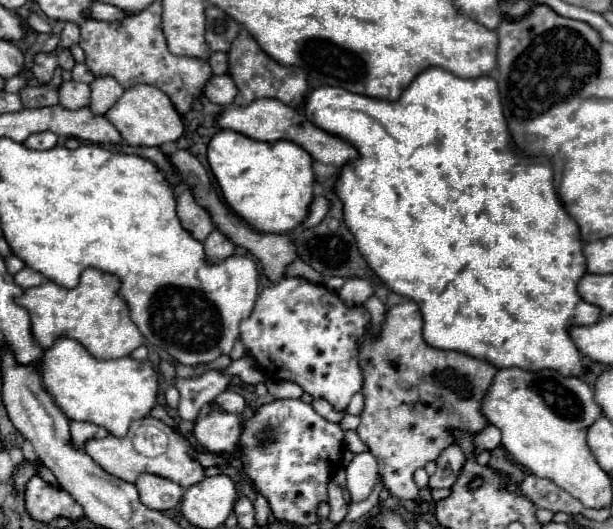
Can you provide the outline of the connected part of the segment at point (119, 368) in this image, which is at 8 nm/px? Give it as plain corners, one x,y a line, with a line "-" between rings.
60,337
60,341
44,353
42,381
68,419
102,425
114,437
126,437
130,423
144,419
154,409
160,389
158,373
150,361
138,361
134,357
102,361
68,337

